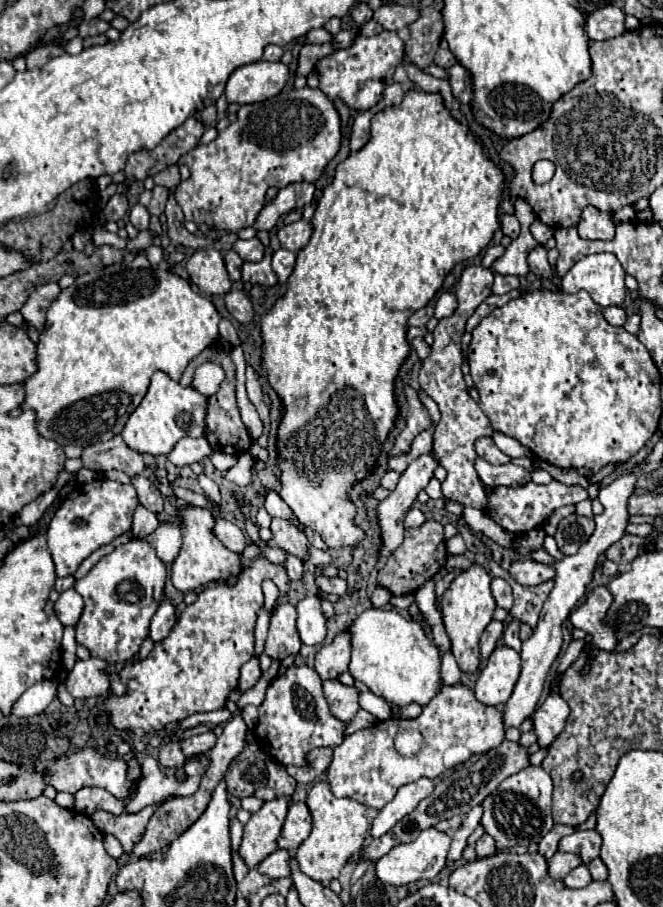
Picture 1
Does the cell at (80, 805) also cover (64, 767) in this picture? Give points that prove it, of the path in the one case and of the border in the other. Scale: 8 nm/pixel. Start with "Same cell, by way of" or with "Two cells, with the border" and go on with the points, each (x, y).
Two cells, with the border (75, 793), (83, 788), (83, 786), (100, 786), (108, 790), (113, 796), (124, 798), (126, 801)

